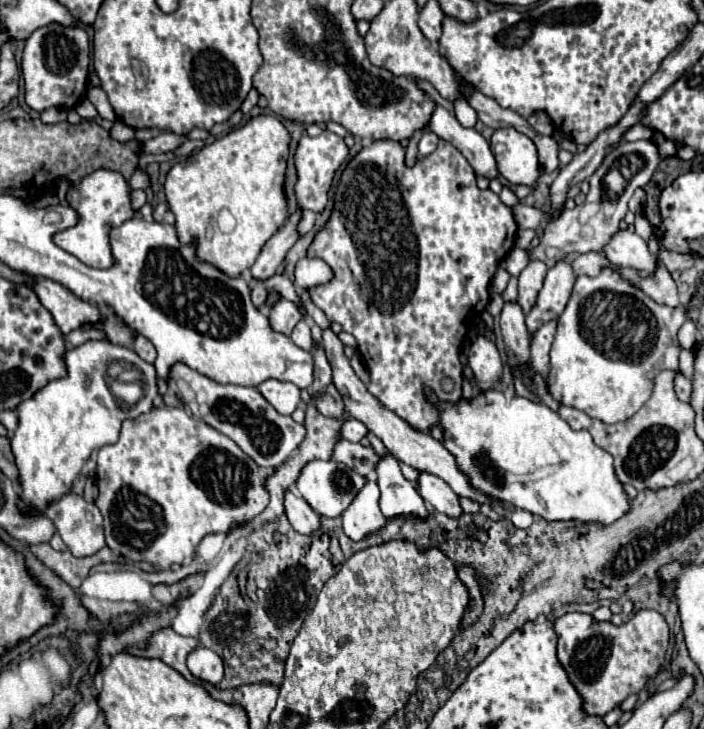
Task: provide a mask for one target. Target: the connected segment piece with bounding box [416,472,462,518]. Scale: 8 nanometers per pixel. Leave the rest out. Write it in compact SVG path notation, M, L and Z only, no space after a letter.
M420 472L416 484L418 484L416 486L418 494L436 510L452 518L458 518L462 514L462 508L458 504L458 494L442 478L428 474L428 472Z

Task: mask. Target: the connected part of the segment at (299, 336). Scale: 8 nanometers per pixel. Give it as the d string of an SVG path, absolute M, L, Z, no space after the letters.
M300 320L300 322L294 326L290 338L294 340L296 346L300 346L300 348L304 348L304 350L310 350L310 346L312 346L312 336L310 336L310 326L308 326L308 322L306 322L306 320Z

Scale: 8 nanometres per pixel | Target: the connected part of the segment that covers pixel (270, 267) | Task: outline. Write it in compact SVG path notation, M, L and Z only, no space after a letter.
M298 208L282 226L280 230L264 244L258 260L254 262L254 266L250 268L250 274L252 278L256 280L264 280L264 278L270 278L272 274L276 274L278 266L284 262L286 258L286 252L290 250L290 246L298 240L298 222L302 218L302 210Z

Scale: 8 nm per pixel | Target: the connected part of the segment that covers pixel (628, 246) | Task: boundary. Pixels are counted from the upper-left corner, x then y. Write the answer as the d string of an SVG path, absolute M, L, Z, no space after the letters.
M618 230L604 246L604 254L612 264L632 266L640 270L640 274L652 274L652 270L656 268L652 254L648 254L646 240L630 230Z

